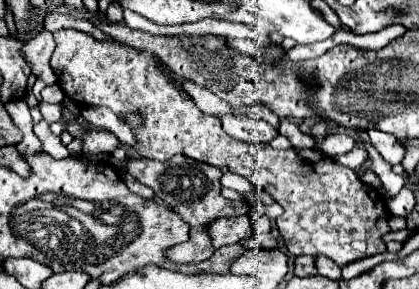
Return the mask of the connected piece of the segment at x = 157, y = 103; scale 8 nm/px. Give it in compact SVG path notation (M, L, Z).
M62 29L54 33L56 49L50 59L50 67L58 77L58 85L64 95L76 105L104 105L112 109L118 117L128 113L138 113L142 117L142 125L138 125L132 133L136 137L136 145L132 147L146 159L168 161L170 157L182 153L196 161L204 161L214 167L226 167L230 173L238 173L246 177L258 191L266 191L272 195L276 203L284 207L284 221L278 221L280 235L290 253L294 255L324 255L330 257L338 267L344 267L352 261L372 257L376 253L386 251L384 235L390 233L388 219L392 213L388 211L386 199L370 185L364 185L354 171L338 165L332 157L324 155L316 149L272 149L266 143L244 143L232 139L224 129L218 117L204 115L194 99L182 89L178 81L174 81L166 71L158 67L160 59L154 53L134 49L120 41L96 41L90 33L82 33L76 29Z

